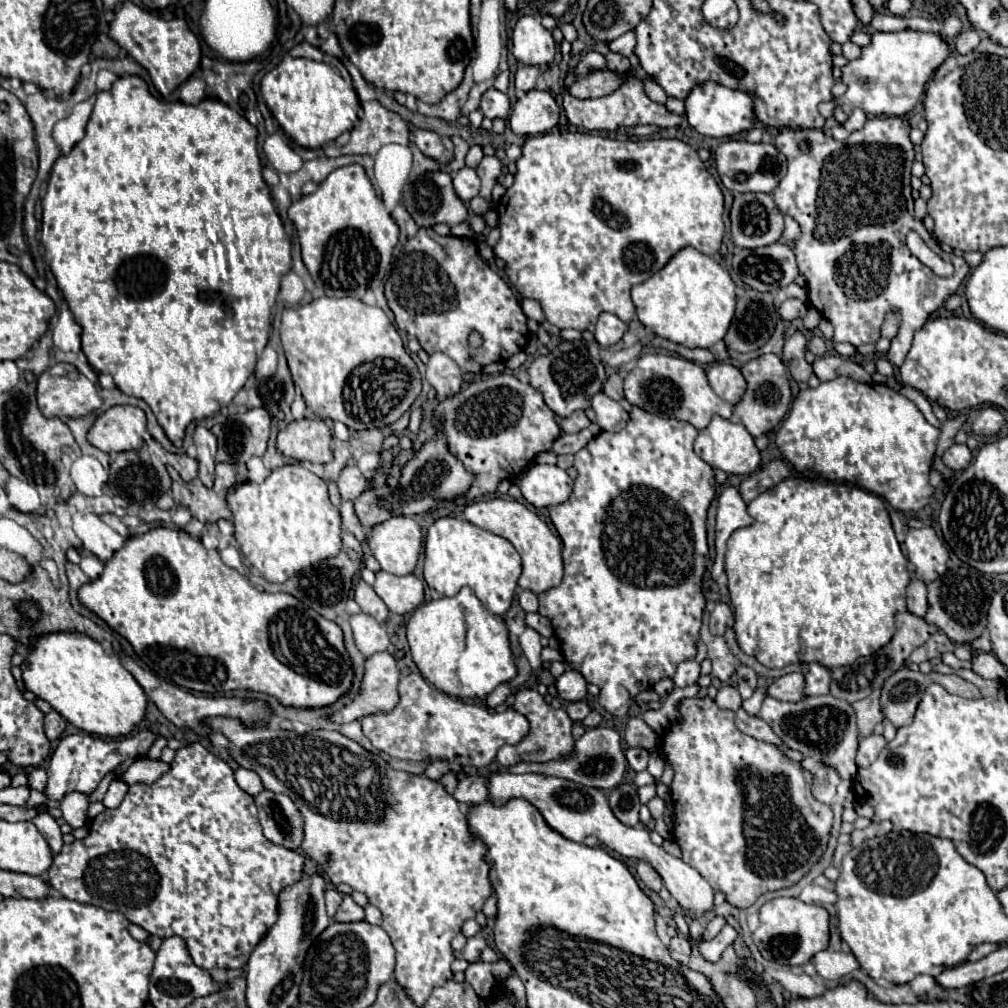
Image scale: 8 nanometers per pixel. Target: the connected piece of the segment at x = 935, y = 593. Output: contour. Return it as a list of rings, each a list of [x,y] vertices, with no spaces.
[[[961,565],[957,569],[949,569],[945,575],[927,585],[927,601],[929,611],[925,621],[941,629],[951,641],[959,645],[969,645],[979,639],[987,629],[987,611],[991,605],[991,595],[995,593],[995,585],[989,575],[975,571],[969,565]]]

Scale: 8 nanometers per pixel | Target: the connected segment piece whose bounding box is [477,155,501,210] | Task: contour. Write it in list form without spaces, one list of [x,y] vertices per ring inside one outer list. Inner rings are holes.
[[[485,155],[477,167],[477,175],[481,179],[481,188],[479,194],[491,203],[491,209],[495,210],[497,203],[491,200],[493,185],[497,183],[501,175],[501,163],[495,155]]]

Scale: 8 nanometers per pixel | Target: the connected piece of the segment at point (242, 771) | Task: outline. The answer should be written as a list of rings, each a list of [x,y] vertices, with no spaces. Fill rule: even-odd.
[[[239,767],[235,771],[235,779],[237,779],[239,787],[243,791],[247,791],[249,795],[253,795],[253,797],[259,795],[259,791],[263,791],[263,783],[261,783],[259,775],[255,775],[255,771],[247,771],[245,767]]]

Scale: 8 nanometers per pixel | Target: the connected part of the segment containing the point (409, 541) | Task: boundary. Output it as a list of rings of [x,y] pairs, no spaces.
[[[391,517],[373,527],[369,549],[381,569],[393,575],[413,573],[421,549],[421,527],[411,517]]]

